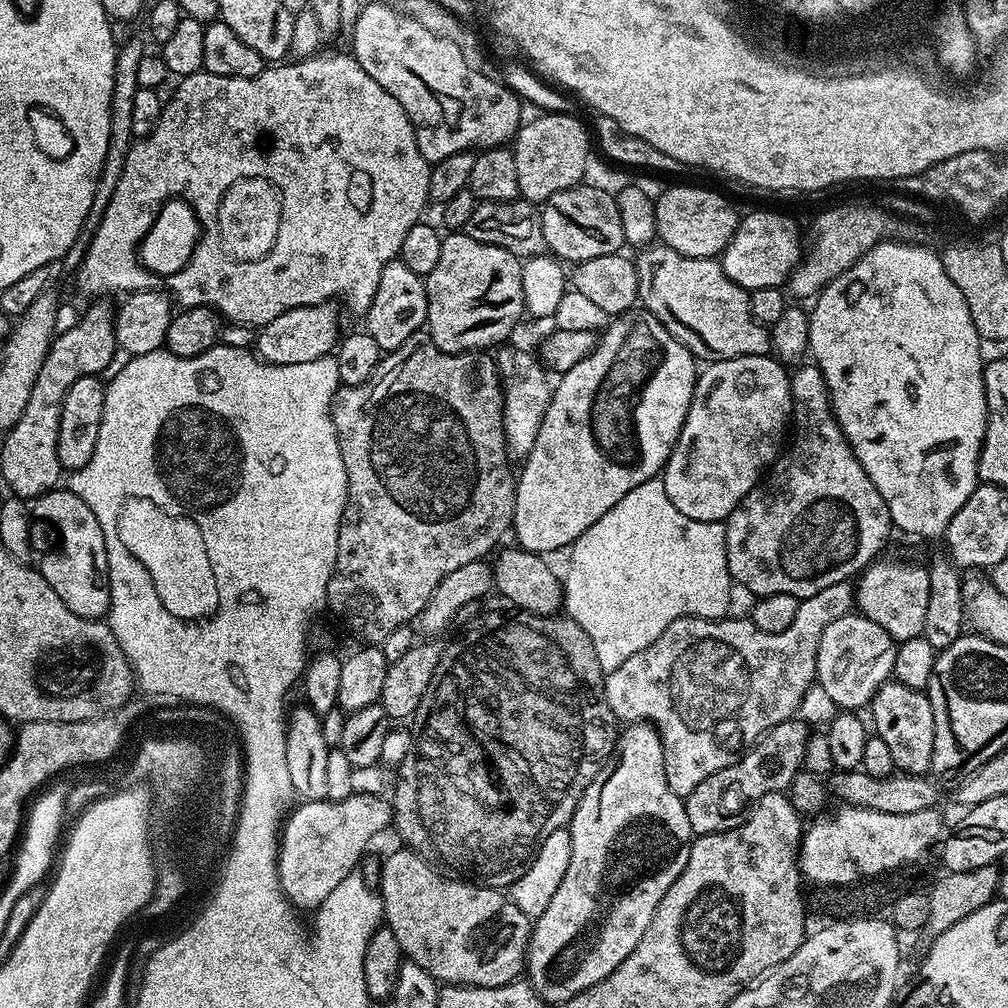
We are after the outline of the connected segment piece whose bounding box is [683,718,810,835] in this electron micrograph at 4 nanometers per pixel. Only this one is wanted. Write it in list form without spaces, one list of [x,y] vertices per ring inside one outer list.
[[[783,720],[753,741],[730,766],[715,771],[700,782],[683,799],[693,833],[708,835],[735,828],[742,822],[740,815],[745,811],[744,799],[755,802],[768,793],[785,791],[803,765],[805,742],[809,735],[803,720]]]

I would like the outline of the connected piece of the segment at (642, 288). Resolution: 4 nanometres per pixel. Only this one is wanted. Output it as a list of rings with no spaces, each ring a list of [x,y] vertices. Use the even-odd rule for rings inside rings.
[[[653,242],[635,257],[636,274],[638,276],[639,303],[644,304],[643,311],[666,326],[678,342],[682,342],[692,355],[704,362],[713,360],[729,360],[739,356],[767,356],[772,347],[769,329],[759,324],[752,316],[749,293],[738,287],[722,270],[719,259],[716,258],[690,258],[678,254],[670,246]]]

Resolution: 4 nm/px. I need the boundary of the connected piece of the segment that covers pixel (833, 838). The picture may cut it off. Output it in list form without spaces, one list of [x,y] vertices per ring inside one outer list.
[[[836,806],[833,812],[825,811],[803,829],[798,841],[798,869],[805,881],[813,880],[813,885],[822,884],[859,884],[869,878],[880,878],[891,868],[912,864],[928,847],[941,839],[940,816],[936,808],[914,810],[914,814],[886,814],[869,808]]]

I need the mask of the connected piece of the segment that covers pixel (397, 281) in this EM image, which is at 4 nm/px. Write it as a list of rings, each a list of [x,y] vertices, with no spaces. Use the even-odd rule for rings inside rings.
[[[394,259],[382,270],[382,278],[378,278],[378,290],[374,290],[374,302],[366,313],[366,331],[374,342],[378,342],[381,353],[388,354],[400,348],[416,331],[425,327],[428,318],[428,295],[424,285],[425,277],[414,274],[414,270]]]

